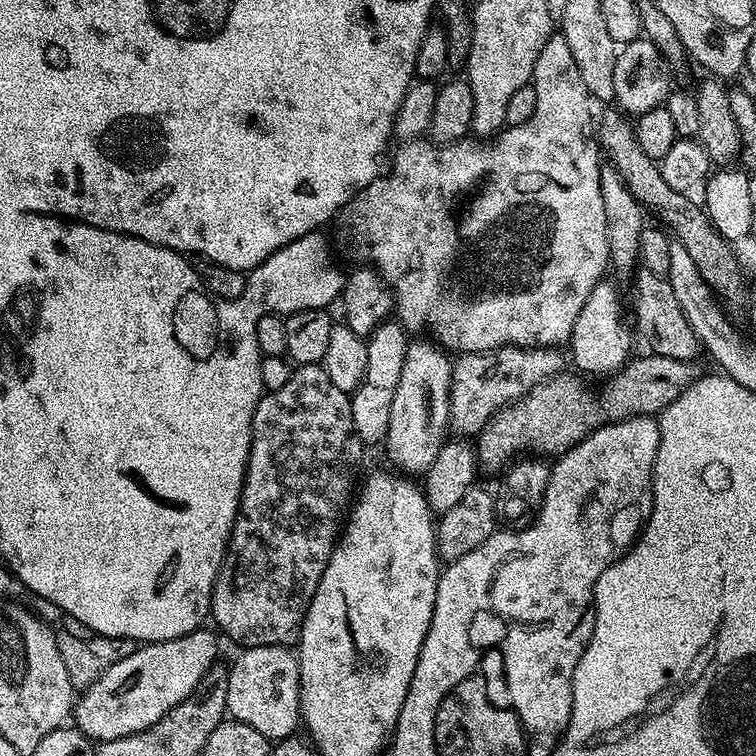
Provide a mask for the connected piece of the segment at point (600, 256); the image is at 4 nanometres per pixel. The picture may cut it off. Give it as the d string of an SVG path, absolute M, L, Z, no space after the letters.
M554 34L546 42L546 46L542 46L542 54L538 54L538 62L534 62L530 83L538 94L538 106L530 122L509 127L491 142L465 138L454 140L451 144L438 144L431 139L421 138L401 143L396 157L392 160L392 169L389 172L387 169L377 176L374 182L365 186L364 190L359 192L346 207L340 209L334 220L335 247L345 248L354 259L360 260L356 262L371 266L380 273L382 279L392 289L395 319L412 334L422 331L423 328L429 328L433 332L431 335L435 343L453 353L456 351L456 354L485 352L495 348L505 348L507 344L519 348L560 348L567 345L574 324L582 313L590 292L605 279L604 271L609 271L610 268L608 223L606 209L602 207L600 185L602 149L598 143L597 129L594 127L594 112L592 116L594 101L586 90L586 82L582 82L578 62L574 62L574 54L570 54L570 45L566 43L564 35Z

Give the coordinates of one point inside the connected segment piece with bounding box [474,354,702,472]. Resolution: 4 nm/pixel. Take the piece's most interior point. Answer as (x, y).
(555, 416)

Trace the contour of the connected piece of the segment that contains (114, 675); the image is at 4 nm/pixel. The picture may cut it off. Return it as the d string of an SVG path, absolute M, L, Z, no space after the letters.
M197 630L177 640L141 643L134 650L134 654L130 654L130 658L122 658L122 662L114 662L114 666L110 666L110 670L106 670L106 674L98 677L89 688L83 689L81 696L84 697L81 700L79 697L75 701L75 727L94 742L103 742L130 734L138 734L142 730L154 726L154 722L158 722L167 712L174 710L174 706L178 706L178 702L185 700L200 685L200 679L217 663L216 655L220 652L220 644L216 641L217 633L204 631Z

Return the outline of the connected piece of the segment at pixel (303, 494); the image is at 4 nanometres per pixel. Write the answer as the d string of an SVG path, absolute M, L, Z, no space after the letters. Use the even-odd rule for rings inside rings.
M302 364L291 369L293 372L289 374L288 381L285 384L280 384L276 389L265 391L264 395L260 397L258 406L254 410L254 422L252 423L252 445L250 446L250 454L248 455L248 469L244 471L244 489L240 495L240 508L236 511L236 521L232 527L232 537L228 540L228 551L224 554L224 564L220 568L219 574L216 576L216 585L212 591L212 611L210 613L211 619L216 619L215 627L219 629L221 633L225 632L234 643L240 644L244 648L253 648L254 646L278 646L283 644L285 646L292 646L300 639L300 627L302 622L306 618L308 613L308 607L310 602L314 598L314 594L318 590L318 582L322 582L322 574L326 570L326 566L330 562L330 554L336 549L336 541L342 532L342 525L346 520L346 513L350 508L350 501L354 496L354 489L357 487L356 475L360 472L360 463L364 460L364 452L366 452L366 446L358 438L358 434L354 430L354 414L352 413L352 398L351 395L342 390L338 390L338 386L334 386L334 382L330 382L330 374L326 374L326 370L320 364Z

